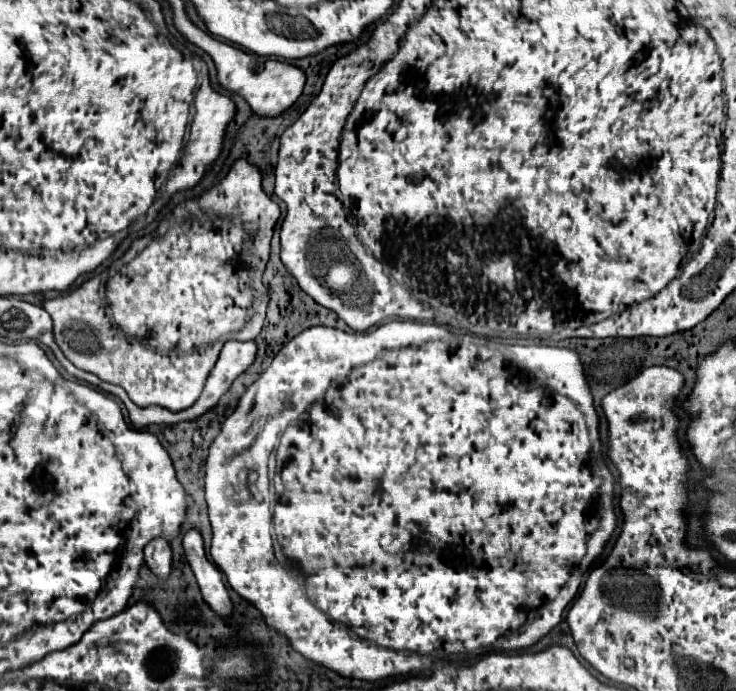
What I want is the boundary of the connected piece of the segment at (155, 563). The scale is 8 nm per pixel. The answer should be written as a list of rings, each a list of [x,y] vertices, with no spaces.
[[[158,536],[152,542],[148,542],[148,546],[144,548],[144,554],[146,554],[146,564],[150,566],[150,570],[158,578],[166,580],[168,574],[170,574],[170,562],[172,562],[168,542],[162,536]]]

